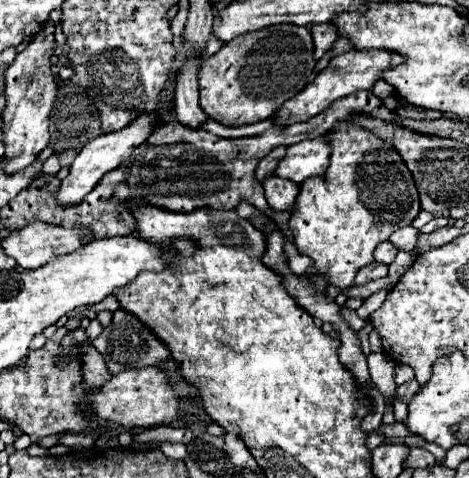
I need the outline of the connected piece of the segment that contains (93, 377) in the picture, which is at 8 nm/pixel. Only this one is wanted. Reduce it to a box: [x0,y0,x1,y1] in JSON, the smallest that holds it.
[84,347,112,389]

